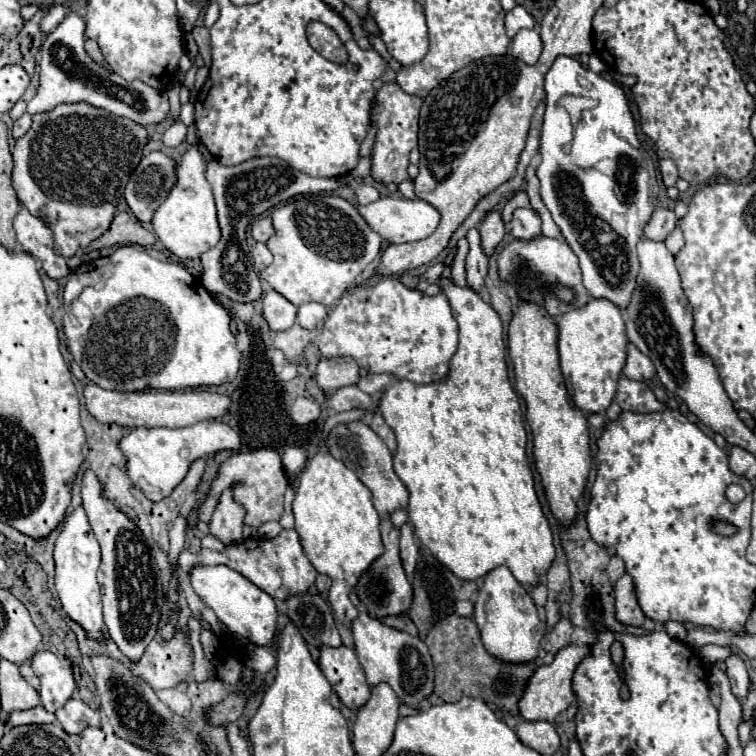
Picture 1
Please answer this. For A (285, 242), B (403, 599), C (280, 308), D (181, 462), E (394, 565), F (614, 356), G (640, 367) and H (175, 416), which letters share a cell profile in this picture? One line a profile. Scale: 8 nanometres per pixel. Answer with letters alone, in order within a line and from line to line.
A
B E
C
D
F
G
H

